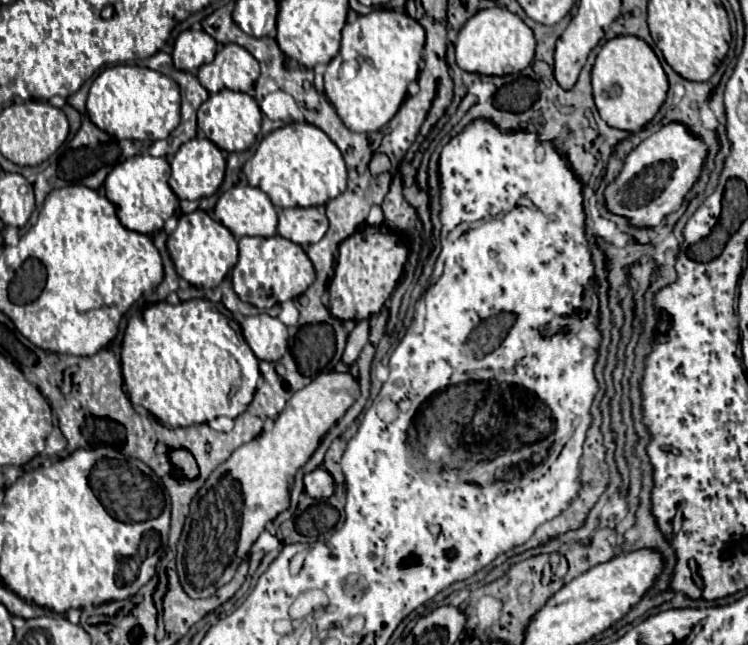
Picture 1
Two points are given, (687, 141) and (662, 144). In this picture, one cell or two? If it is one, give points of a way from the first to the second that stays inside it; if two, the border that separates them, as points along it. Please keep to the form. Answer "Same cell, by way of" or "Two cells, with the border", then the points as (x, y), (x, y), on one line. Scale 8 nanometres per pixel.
Same cell, by way of (673, 137)

